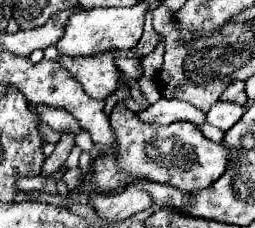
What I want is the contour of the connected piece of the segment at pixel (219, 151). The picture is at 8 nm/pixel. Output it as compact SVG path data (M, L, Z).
M123 104L111 112L111 126L119 140L115 156L97 156L93 162L93 184L97 190L113 192L127 186L131 176L143 176L161 184L171 184L183 192L195 192L211 186L223 176L229 164L229 148L223 142L207 140L191 122L173 122L169 126L151 126L135 120Z

